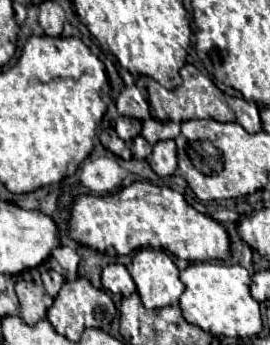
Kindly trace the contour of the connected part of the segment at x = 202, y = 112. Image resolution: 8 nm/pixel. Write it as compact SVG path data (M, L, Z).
M184 65L180 69L182 85L168 91L156 81L148 83L148 105L150 105L150 115L160 121L174 121L181 123L188 119L214 119L214 121L236 121L234 111L228 107L224 93L212 83L212 79L204 73L200 73L194 65Z

